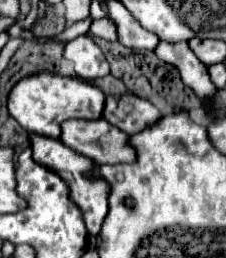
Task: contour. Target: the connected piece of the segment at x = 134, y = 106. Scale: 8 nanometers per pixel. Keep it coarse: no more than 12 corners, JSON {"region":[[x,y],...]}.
{"region":[[109,96],[103,118],[129,136],[163,114],[139,96]]}

